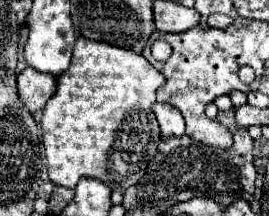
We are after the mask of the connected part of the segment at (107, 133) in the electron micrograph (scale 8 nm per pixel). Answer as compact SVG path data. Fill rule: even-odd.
M77 38L73 46L71 66L65 70L65 74L61 74L61 78L57 78L57 92L43 108L41 128L51 182L65 188L75 188L81 176L89 176L101 180L111 188L119 184L123 190L133 186L145 174L145 168L157 152L157 144L161 140L153 104L155 90L163 86L163 82L165 78L141 54L127 52L105 42Z

